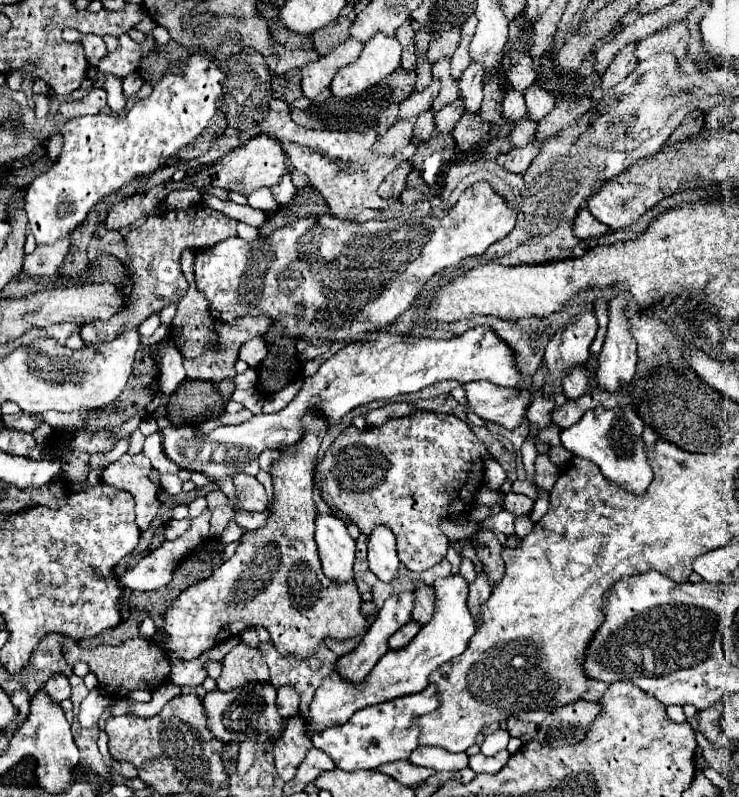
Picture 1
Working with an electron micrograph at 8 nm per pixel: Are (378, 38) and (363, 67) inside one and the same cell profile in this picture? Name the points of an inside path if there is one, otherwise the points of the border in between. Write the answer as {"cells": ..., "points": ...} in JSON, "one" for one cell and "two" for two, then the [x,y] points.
{"cells":"one","points":[[377,53]]}

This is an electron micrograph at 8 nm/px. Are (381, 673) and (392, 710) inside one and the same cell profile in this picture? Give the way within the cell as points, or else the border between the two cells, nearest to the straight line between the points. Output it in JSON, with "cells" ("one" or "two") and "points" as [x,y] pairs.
{"cells":"two","points":[[353,716],[360,710],[365,709],[365,707],[416,695],[417,693],[422,693],[427,687]]}

